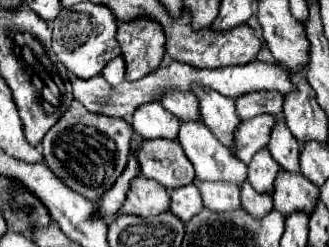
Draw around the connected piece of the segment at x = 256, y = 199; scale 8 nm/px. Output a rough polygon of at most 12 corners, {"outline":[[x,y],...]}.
{"outline":[[244,182],[242,208],[262,218],[272,212],[272,196],[258,194]]}

